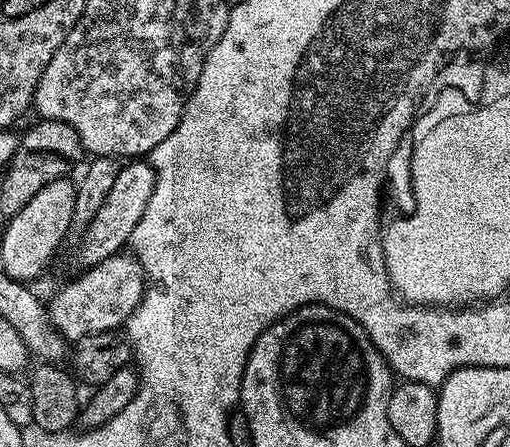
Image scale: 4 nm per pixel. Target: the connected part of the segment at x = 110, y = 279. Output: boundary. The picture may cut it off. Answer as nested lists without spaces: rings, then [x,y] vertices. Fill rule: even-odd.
[[[120,252],[101,260],[101,264],[88,266],[82,271],[80,278],[63,286],[47,306],[47,316],[51,319],[55,330],[68,343],[80,342],[85,336],[93,336],[97,332],[119,330],[126,323],[140,300],[145,289],[143,265],[138,258],[127,252]]]

